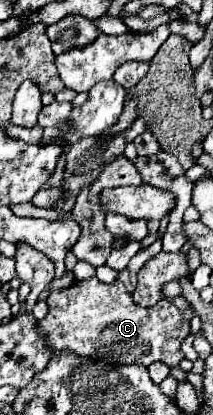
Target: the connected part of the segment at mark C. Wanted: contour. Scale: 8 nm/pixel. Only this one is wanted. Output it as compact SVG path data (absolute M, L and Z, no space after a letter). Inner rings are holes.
M96 277L88 281L76 281L74 285L66 289L56 289L48 297L48 315L38 323L40 335L48 337L48 343L52 345L52 351L62 351L70 349L76 355L92 357L92 359L102 359L104 363L110 365L144 365L148 367L150 363L166 363L168 367L176 367L184 355L180 351L182 341L190 333L190 321L184 317L184 313L168 299L160 301L160 305L154 305L152 309L140 309L134 301L132 295L124 291L122 283L102 283Z

